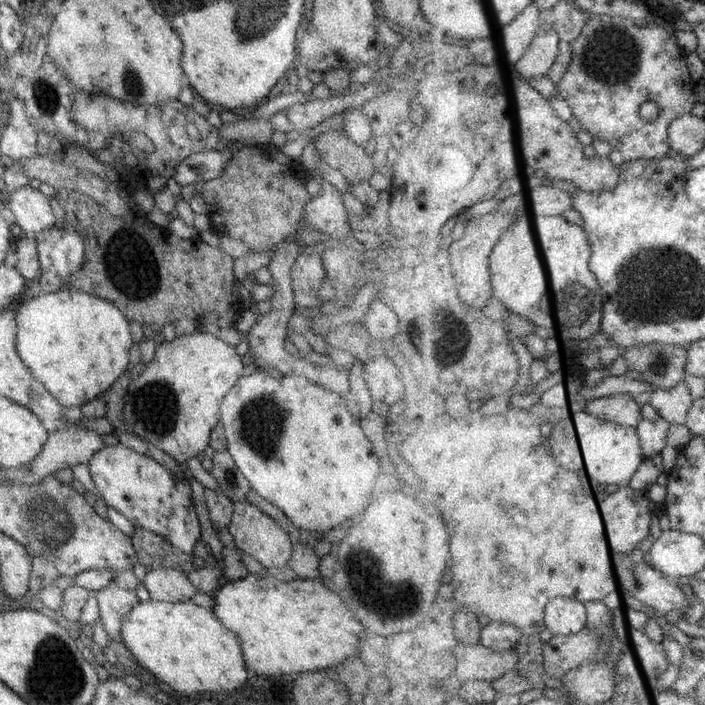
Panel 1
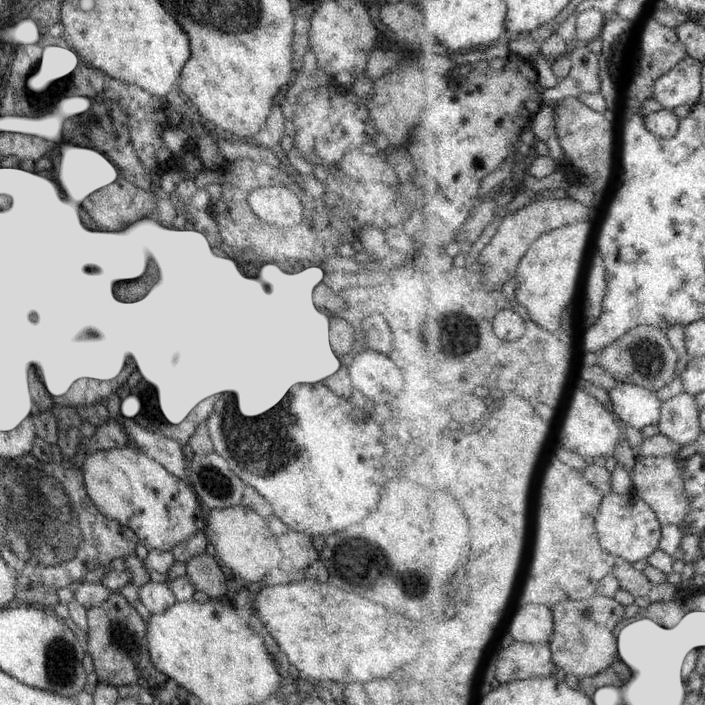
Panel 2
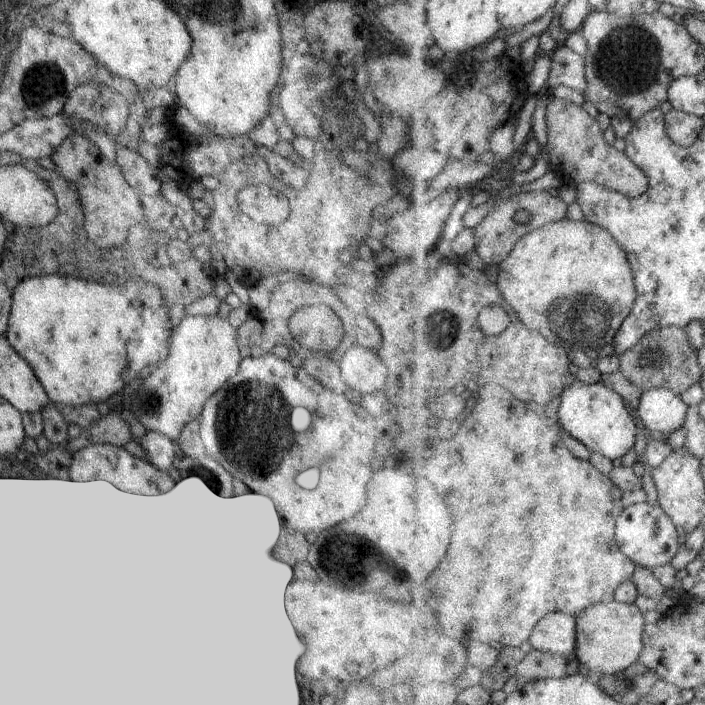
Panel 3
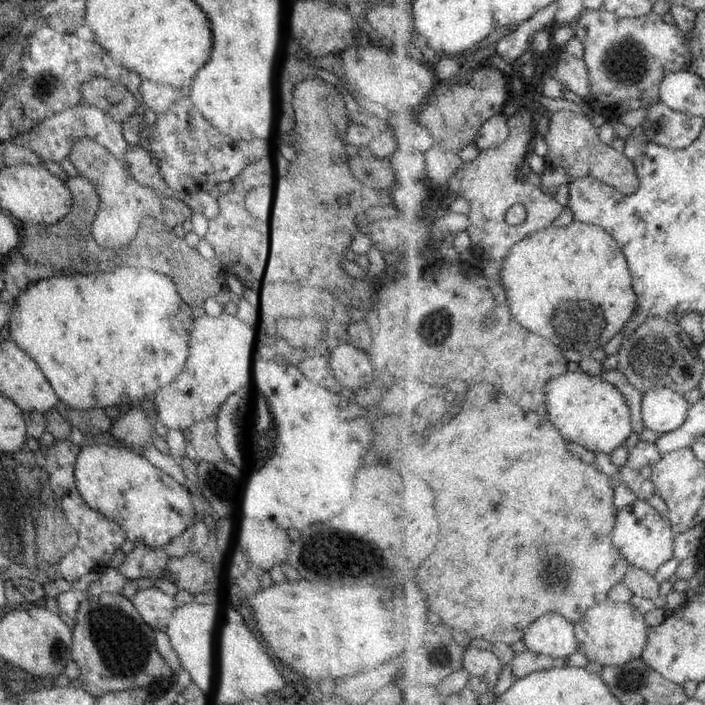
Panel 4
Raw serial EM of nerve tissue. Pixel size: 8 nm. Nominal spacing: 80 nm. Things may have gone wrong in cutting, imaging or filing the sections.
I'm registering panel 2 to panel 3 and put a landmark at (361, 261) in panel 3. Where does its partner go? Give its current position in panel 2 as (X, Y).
(370, 263)

